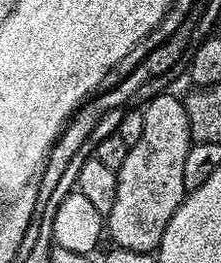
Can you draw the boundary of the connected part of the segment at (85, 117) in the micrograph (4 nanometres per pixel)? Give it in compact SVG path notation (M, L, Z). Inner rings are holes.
M190 20L180 24L180 28L176 28L176 32L172 32L172 36L168 36L168 40L164 40L164 44L152 48L152 52L148 52L148 56L144 56L144 60L140 60L140 64L136 64L134 71L123 82L116 84L116 88L95 93L71 114L70 121L62 127L61 134L54 142L54 147L50 149L50 153L47 154L46 161L41 167L40 177L36 182L37 205L39 207L46 207L49 198L52 197L52 191L56 188L56 184L60 184L60 179L64 177L64 172L68 168L72 156L83 153L84 147L82 145L86 141L89 143L93 139L96 124L100 124L100 120L111 113L109 110L119 109L118 111L121 111L127 105L125 102L129 98L136 97L153 78L158 78L161 74L168 73L182 57L182 61L187 57L188 51L191 49L190 37L192 36L194 25L195 23Z

